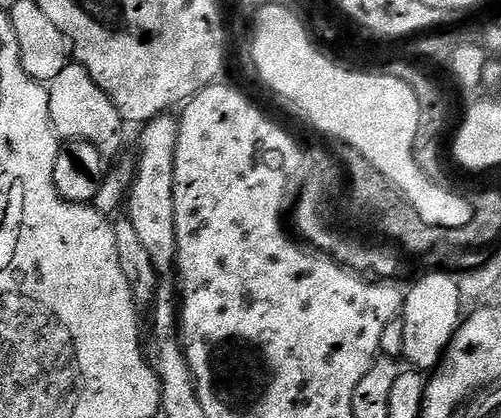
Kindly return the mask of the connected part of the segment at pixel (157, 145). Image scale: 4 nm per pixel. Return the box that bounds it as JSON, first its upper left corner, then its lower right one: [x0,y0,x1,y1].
[128,114,178,273]

